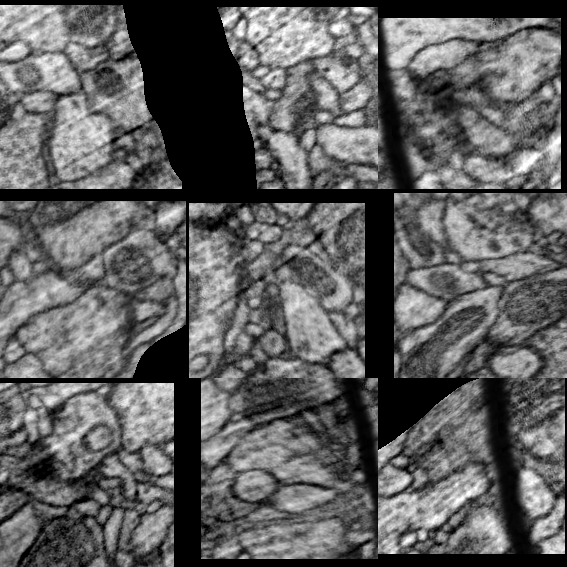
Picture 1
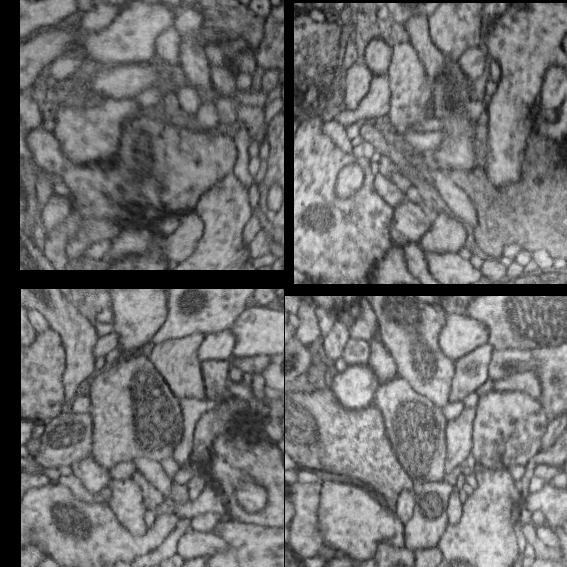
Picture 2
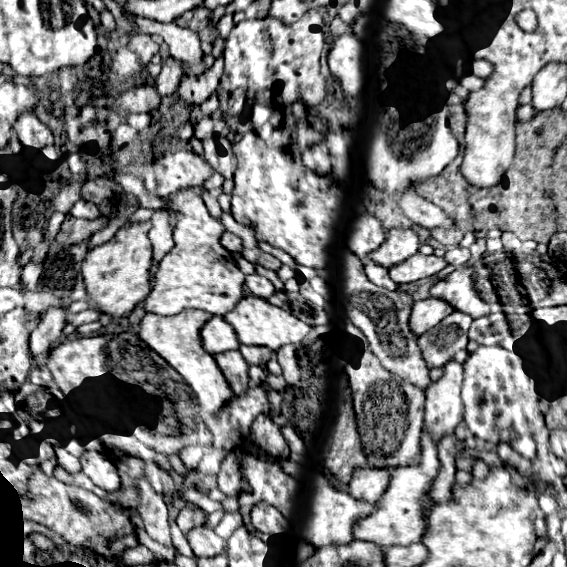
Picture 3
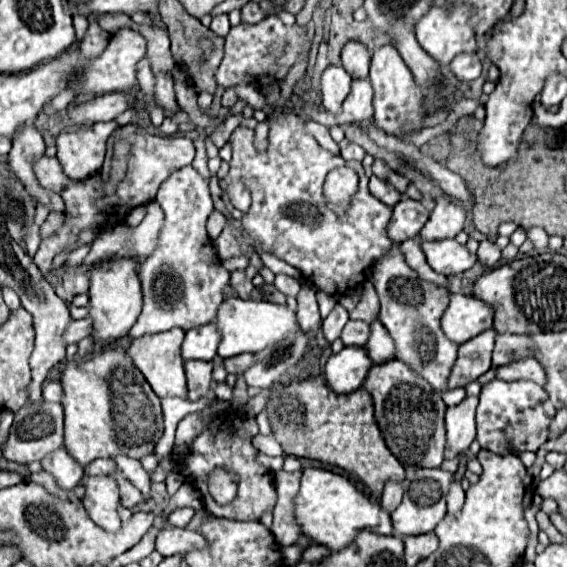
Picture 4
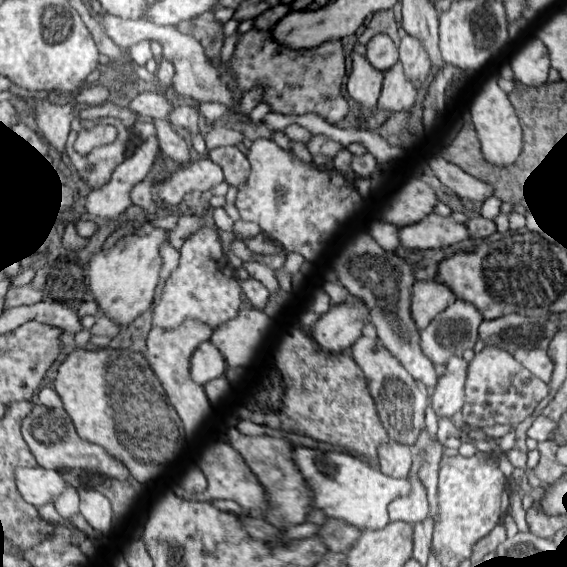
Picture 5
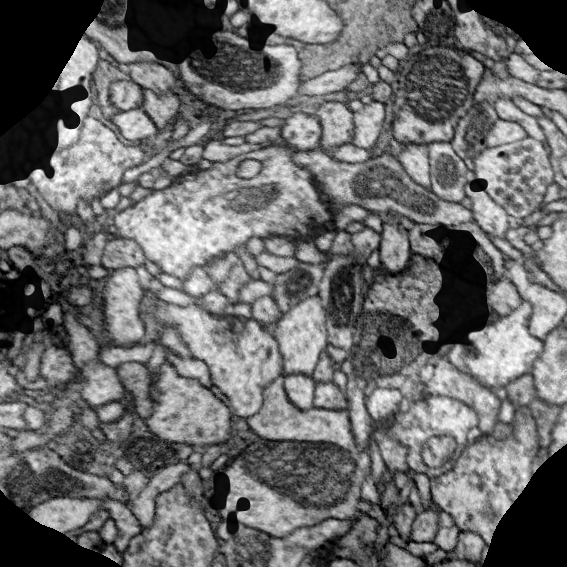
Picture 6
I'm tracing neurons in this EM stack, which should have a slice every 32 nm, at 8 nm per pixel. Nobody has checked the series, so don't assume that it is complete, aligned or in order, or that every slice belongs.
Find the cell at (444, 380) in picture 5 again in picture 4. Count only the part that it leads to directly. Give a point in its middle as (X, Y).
(461, 426)

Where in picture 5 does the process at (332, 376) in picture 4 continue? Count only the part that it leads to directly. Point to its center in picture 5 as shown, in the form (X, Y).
(338, 331)

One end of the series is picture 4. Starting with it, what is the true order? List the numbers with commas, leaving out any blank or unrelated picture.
4, 2, 1, 3, 6, 5

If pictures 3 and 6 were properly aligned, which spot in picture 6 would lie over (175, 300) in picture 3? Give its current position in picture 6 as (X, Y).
(253, 396)

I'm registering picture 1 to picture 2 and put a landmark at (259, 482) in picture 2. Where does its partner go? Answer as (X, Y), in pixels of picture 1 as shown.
(77, 442)

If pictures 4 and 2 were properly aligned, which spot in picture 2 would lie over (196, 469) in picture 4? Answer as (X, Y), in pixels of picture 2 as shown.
(218, 472)

